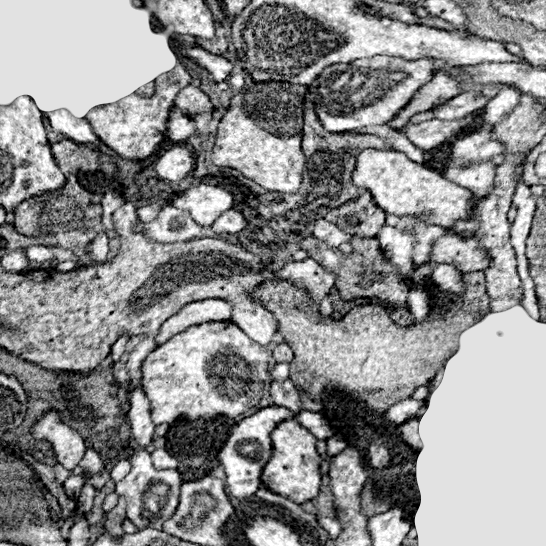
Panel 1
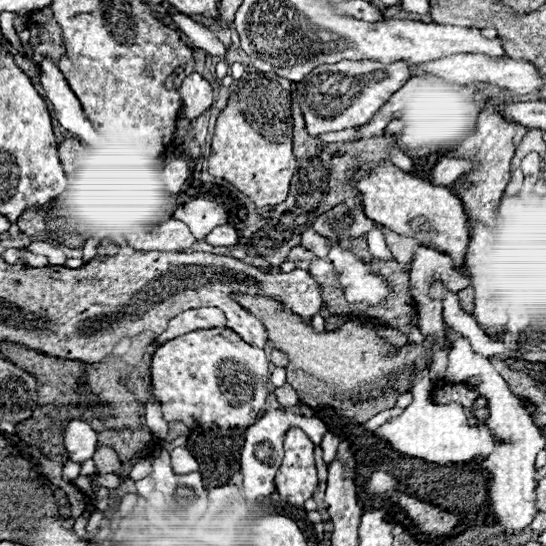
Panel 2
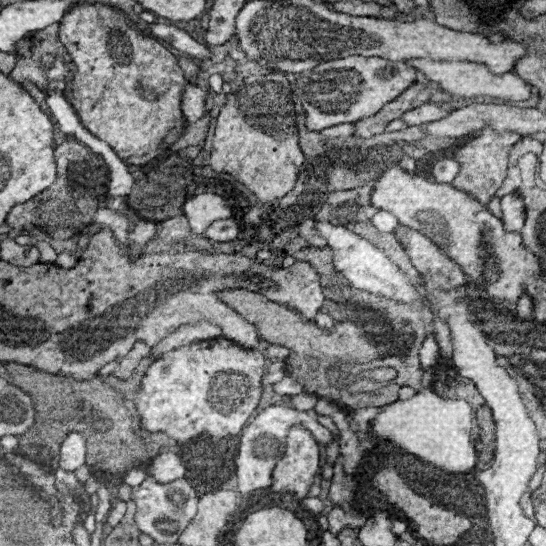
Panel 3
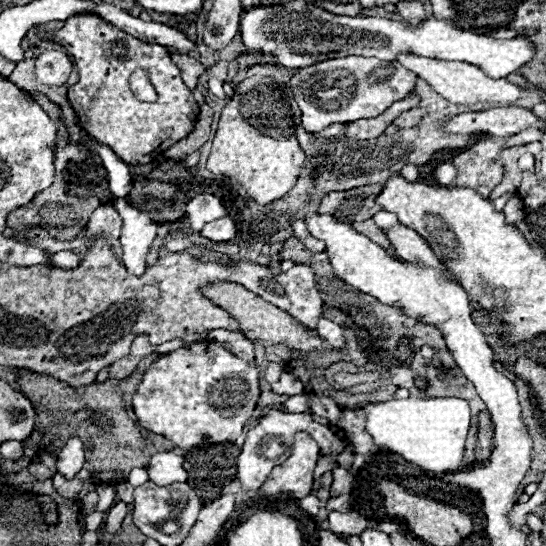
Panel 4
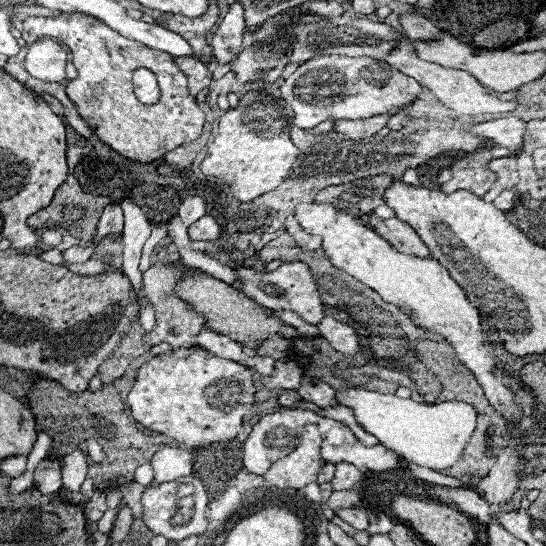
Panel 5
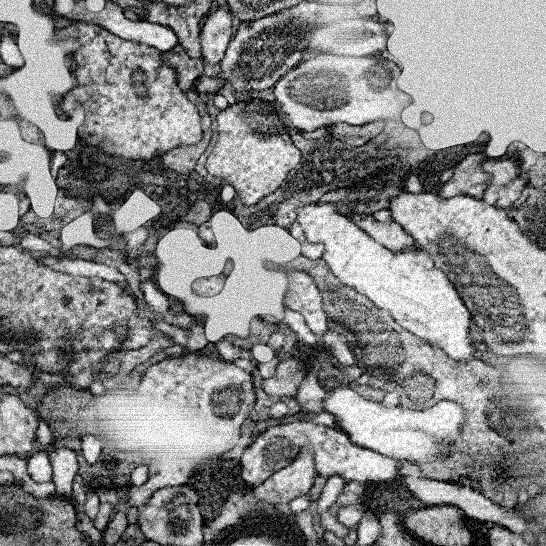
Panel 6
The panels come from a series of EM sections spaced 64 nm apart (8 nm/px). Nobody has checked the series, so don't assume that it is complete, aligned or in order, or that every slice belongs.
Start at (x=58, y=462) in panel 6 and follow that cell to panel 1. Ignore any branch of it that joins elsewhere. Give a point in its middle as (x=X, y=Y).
(x=70, y=449)

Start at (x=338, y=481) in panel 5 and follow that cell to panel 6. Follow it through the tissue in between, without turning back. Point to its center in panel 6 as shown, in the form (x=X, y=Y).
(x=335, y=486)

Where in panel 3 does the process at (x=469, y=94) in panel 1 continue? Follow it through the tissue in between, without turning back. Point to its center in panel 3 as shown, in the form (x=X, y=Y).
(x=426, y=114)

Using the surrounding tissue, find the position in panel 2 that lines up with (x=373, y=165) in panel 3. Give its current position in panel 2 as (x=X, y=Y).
(x=368, y=172)

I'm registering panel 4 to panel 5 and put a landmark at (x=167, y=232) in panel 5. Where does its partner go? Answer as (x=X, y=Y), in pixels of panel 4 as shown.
(x=174, y=233)

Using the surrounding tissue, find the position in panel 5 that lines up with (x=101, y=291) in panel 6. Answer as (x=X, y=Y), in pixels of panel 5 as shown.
(x=100, y=289)

